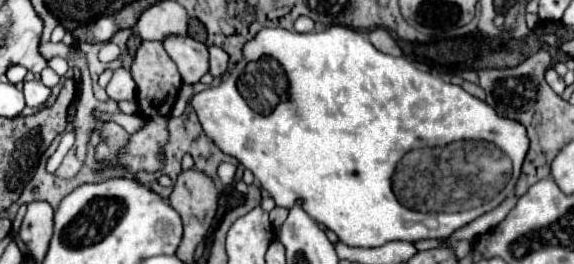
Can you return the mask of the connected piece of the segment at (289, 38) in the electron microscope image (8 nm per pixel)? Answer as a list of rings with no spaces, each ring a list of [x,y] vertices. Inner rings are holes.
[[[330,26],[324,32],[306,34],[290,32],[284,28],[262,28],[254,42],[256,46],[260,46],[260,50],[256,50],[258,54],[280,56],[282,68],[286,68],[286,72],[282,72],[282,68],[278,68],[274,60],[250,64],[250,68],[242,72],[248,64],[248,60],[242,60],[234,68],[234,72],[228,74],[226,80],[222,80],[218,86],[210,86],[194,94],[190,104],[198,114],[204,132],[222,148],[222,152],[238,158],[244,168],[252,170],[256,180],[266,192],[270,192],[278,206],[292,208],[298,200],[302,200],[302,210],[310,218],[332,230],[344,244],[376,248],[392,240],[418,242],[426,238],[448,238],[452,232],[470,224],[484,212],[496,208],[504,198],[513,194],[530,146],[526,128],[516,120],[498,116],[498,112],[494,112],[486,102],[468,94],[464,88],[448,84],[436,74],[418,70],[404,56],[394,58],[376,50],[360,32],[344,26]],[[286,76],[290,80],[290,86],[296,88],[296,108],[276,108],[278,104],[282,104]],[[458,140],[486,140],[496,144],[504,154],[512,158],[514,178],[510,180],[506,190],[490,200],[490,204],[482,204],[466,212],[422,213],[404,208],[392,192],[392,176],[396,172],[398,160],[404,158],[410,150],[424,146],[446,146]]]

